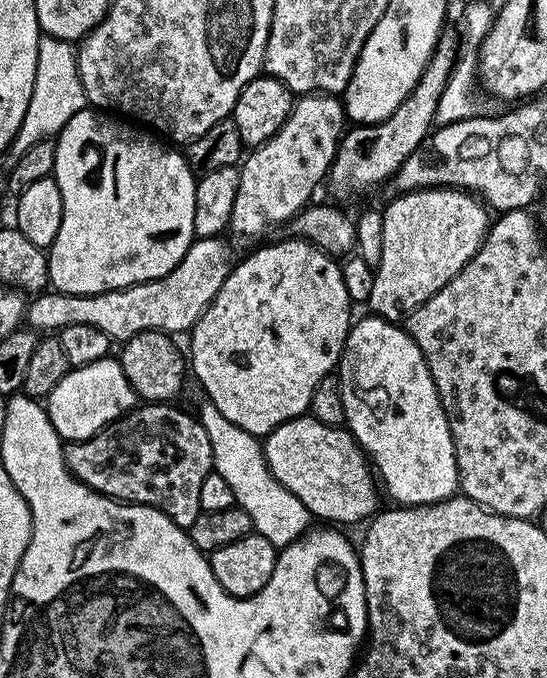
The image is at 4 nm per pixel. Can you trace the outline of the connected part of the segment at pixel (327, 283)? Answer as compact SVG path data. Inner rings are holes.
M299 238L292 240L280 240L277 244L268 244L257 252L252 252L244 261L237 263L232 272L222 282L222 290L210 302L210 306L198 318L198 322L192 328L190 339L192 339L192 358L190 354L190 372L196 375L198 383L204 387L207 403L214 405L222 414L222 418L230 418L234 426L246 430L252 436L263 438L278 426L282 426L288 420L293 420L305 415L311 409L314 390L322 378L333 375L334 369L340 363L340 355L344 352L344 343L348 337L348 330L353 323L354 315L352 309L354 303L348 296L346 282L343 280L341 265L327 252L316 248L308 241Z

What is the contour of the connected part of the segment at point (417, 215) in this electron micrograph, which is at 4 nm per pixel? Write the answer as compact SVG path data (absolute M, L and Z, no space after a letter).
M417 188L397 197L383 209L382 258L366 303L371 315L393 322L403 321L422 302L434 298L464 269L482 246L490 223L484 201L459 188Z

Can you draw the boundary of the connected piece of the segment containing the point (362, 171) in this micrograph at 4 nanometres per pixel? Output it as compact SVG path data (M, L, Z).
M451 55L439 56L425 66L414 90L404 99L402 106L390 114L390 118L377 124L349 127L341 135L336 157L332 160L332 167L326 177L327 187L332 187L334 195L348 196L355 188L368 188L383 180L391 181L402 162L406 162L406 158L410 158L410 154L414 154L414 150L418 150L418 146L428 139L454 61Z

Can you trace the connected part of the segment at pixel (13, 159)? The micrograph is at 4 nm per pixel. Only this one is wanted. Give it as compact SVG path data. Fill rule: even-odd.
M41 35L38 46L38 66L34 78L34 90L30 94L30 106L26 106L26 118L20 131L12 137L12 147L3 153L5 169L18 166L18 158L43 140L52 140L60 131L86 107L84 87L76 65L77 49L69 41L55 40L52 36Z

